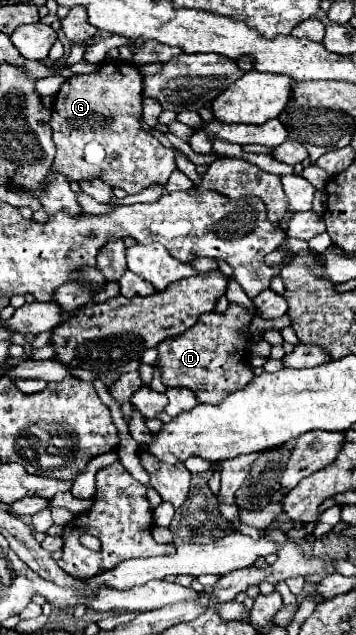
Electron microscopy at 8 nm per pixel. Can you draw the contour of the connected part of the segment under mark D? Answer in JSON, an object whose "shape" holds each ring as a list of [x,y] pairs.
{"shape":[[[230,303],[224,313],[210,311],[210,313],[200,315],[200,319],[188,331],[184,331],[184,335],[164,339],[164,343],[158,345],[158,367],[162,373],[162,383],[166,387],[192,389],[200,403],[218,403],[226,395],[244,389],[244,385],[248,381],[252,381],[252,377],[254,377],[254,371],[248,365],[248,347],[246,347],[246,343],[248,343],[246,333],[250,329],[252,317],[254,317],[254,313],[248,307],[238,305],[238,303]]]}

